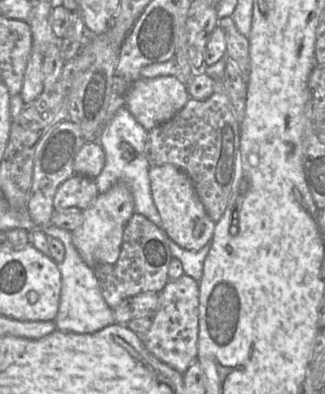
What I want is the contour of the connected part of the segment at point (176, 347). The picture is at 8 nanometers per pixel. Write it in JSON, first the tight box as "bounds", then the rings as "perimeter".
{"bounds":[142,274,199,374],"perimeter":[[[183,274],[176,280],[169,280],[159,294],[158,309],[154,321],[142,341],[146,349],[161,362],[185,374],[197,359],[199,334],[199,283]]]}

